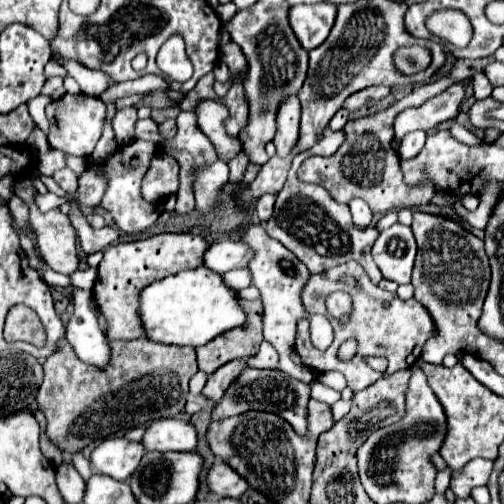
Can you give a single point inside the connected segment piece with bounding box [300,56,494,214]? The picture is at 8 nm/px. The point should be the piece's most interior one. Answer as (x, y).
(367, 166)

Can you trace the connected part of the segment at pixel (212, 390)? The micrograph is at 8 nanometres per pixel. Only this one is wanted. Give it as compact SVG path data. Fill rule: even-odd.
M240 358L240 360L230 360L224 366L220 366L218 370L214 370L208 376L206 386L202 388L202 396L208 400L218 402L222 398L222 392L226 392L226 388L230 386L230 380L234 380L234 376L238 372L242 372L242 368L246 368L246 360L248 358Z

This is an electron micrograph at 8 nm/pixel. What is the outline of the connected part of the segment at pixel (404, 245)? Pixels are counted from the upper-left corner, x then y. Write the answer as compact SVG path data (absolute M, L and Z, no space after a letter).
M394 224L380 232L372 246L372 258L386 280L408 284L416 256L416 240L410 226Z

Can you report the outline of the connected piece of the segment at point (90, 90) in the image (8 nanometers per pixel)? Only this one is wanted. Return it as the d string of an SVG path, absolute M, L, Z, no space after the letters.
M60 56L54 58L58 64L62 64L68 74L80 84L80 90L82 94L90 94L90 96L100 96L106 88L108 88L108 76L102 74L102 72L96 72L96 70L90 70L74 60L64 60Z

